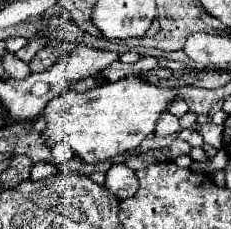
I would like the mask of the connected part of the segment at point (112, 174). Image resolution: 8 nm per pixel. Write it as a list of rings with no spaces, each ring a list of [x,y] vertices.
[[[124,163],[112,165],[106,173],[106,185],[108,191],[116,195],[116,199],[128,199],[138,191],[138,179],[132,169],[128,169]]]

